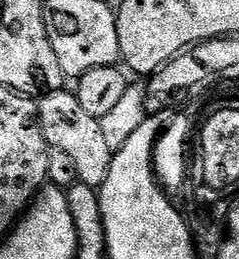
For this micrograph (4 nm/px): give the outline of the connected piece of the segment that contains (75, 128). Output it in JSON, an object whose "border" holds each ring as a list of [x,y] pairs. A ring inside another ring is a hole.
{"border":[[[69,90],[44,93],[37,100],[37,121],[41,124],[41,133],[50,149],[68,154],[75,161],[78,181],[100,189],[107,174],[114,171],[114,153],[111,146],[107,146],[100,120],[91,118],[91,114],[83,111],[77,95]]]}

